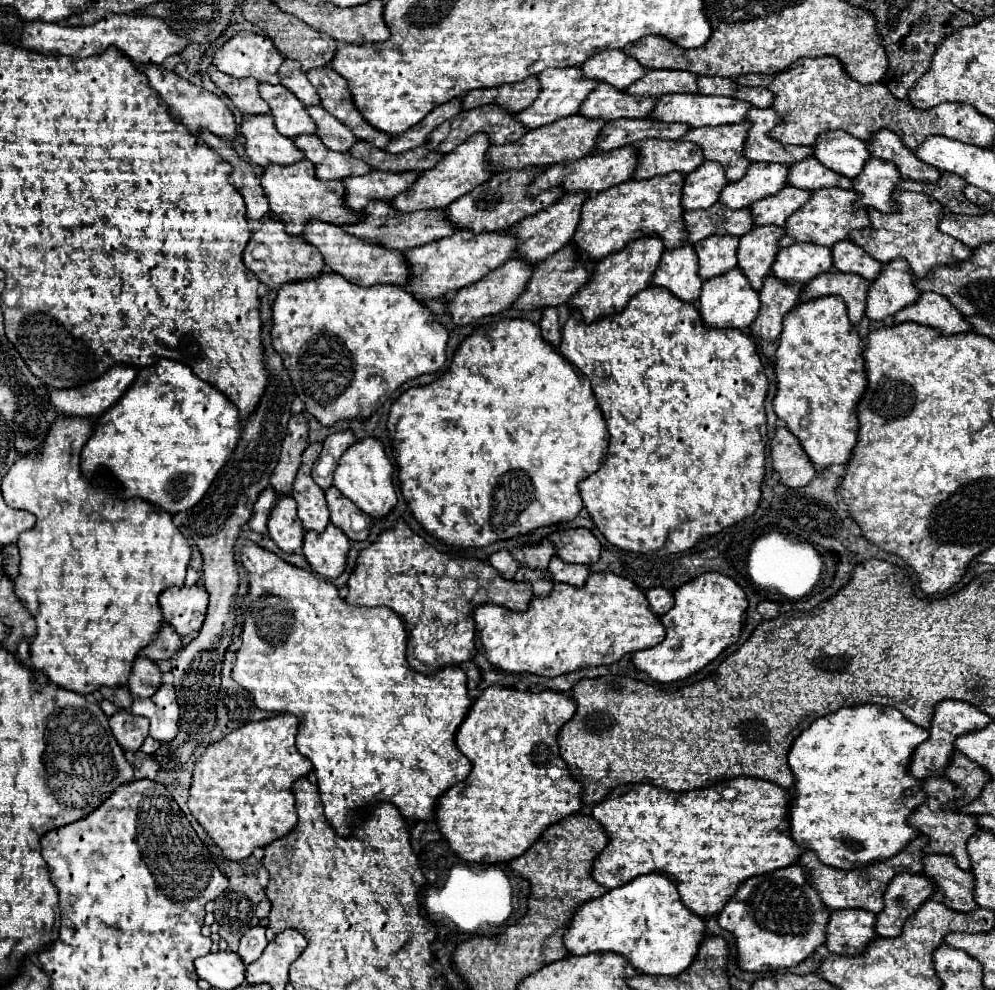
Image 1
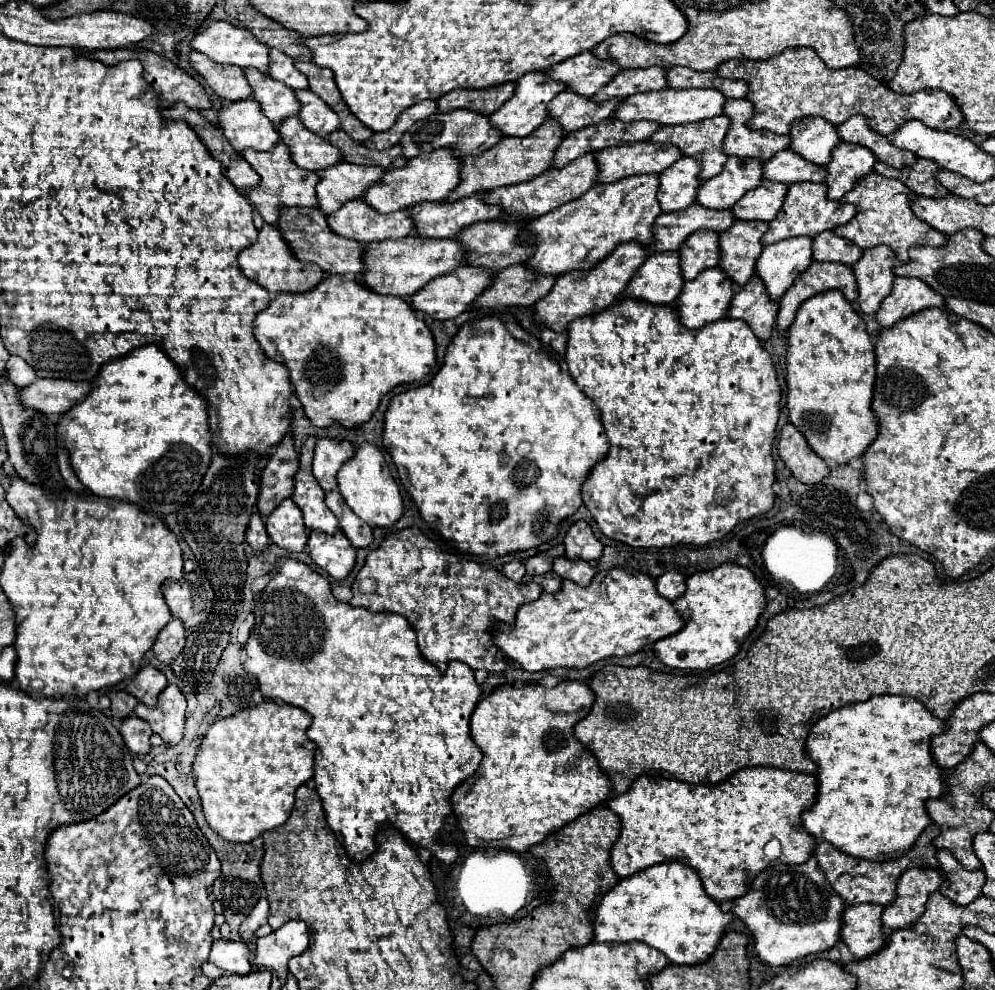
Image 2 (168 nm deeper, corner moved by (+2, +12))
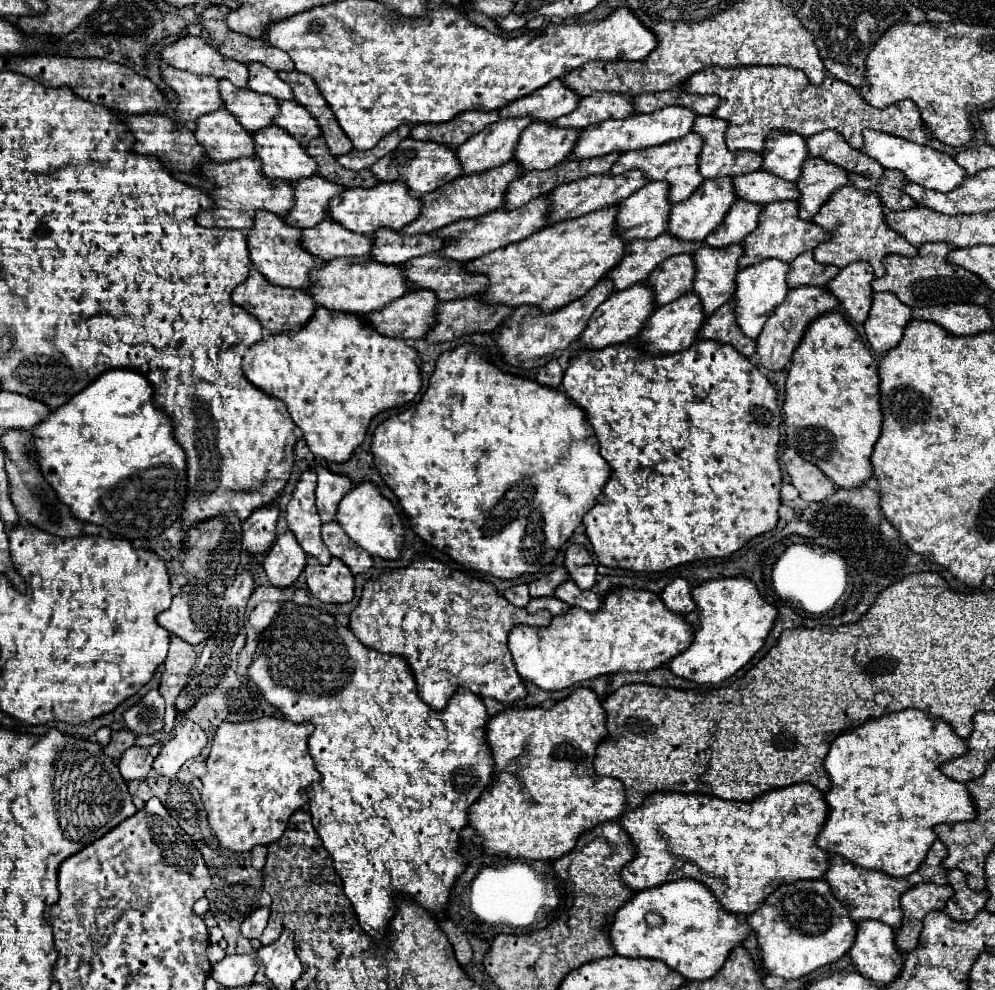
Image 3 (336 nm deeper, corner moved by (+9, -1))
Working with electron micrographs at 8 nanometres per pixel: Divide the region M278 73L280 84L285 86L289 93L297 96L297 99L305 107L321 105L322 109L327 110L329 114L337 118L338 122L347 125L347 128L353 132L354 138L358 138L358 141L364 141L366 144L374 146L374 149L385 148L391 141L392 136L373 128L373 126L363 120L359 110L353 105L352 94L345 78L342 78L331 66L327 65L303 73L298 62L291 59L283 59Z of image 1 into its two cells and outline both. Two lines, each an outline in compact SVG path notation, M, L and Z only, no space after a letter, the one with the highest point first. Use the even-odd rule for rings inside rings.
M283 59L279 67L280 84L285 86L289 93L297 96L305 107L320 105L317 89L311 85L306 73L300 69L298 62L291 59Z
M331 66L309 70L306 75L311 85L317 89L322 109L337 118L338 122L347 125L354 138L374 146L374 149L382 149L389 144L392 136L373 128L363 120L359 110L353 105L352 94L345 78Z

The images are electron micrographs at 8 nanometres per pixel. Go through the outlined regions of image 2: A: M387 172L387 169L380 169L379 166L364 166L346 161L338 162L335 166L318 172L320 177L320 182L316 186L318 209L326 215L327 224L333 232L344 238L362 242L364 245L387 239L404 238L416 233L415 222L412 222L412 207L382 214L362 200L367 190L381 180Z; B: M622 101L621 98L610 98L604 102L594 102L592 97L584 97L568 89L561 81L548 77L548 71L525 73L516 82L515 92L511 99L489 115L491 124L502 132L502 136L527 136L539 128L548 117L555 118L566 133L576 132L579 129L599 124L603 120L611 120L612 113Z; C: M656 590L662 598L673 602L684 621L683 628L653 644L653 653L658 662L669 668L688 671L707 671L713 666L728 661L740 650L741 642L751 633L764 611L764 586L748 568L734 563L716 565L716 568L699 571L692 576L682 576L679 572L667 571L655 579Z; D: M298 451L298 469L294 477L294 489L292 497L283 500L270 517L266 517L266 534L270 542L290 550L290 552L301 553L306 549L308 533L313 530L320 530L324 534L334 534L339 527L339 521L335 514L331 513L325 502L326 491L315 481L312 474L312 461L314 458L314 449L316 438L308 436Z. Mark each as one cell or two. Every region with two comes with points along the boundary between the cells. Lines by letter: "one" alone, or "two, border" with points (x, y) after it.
A: two, border (361, 198), (347, 199), (335, 211), (326, 215)
B: two, border (567, 89), (563, 89), (547, 105), (549, 116)
C: two, border (686, 577), (684, 592), (672, 601)
D: two, border (292, 497), (292, 501), (301, 512), (304, 525), (309, 530)

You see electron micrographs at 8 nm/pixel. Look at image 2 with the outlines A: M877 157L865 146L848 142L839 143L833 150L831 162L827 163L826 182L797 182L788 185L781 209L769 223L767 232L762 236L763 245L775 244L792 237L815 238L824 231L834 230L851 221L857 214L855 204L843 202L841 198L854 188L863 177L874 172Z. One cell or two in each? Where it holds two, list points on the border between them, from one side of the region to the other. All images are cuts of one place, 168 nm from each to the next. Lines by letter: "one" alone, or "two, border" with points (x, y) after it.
A: two, border (826, 182), (827, 194), (833, 199), (840, 200)

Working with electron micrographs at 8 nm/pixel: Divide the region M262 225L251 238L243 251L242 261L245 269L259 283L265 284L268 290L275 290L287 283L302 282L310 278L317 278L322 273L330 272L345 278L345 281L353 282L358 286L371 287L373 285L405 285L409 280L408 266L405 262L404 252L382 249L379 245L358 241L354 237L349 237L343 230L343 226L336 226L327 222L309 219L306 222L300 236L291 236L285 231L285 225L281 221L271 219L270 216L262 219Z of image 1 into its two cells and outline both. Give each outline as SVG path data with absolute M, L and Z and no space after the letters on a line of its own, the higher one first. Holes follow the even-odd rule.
M270 216L262 219L262 225L251 238L243 251L242 261L245 269L259 283L265 284L268 290L275 290L287 283L302 282L326 272L325 263L315 246L308 245L302 236L291 236L285 231L281 221L271 219Z
M309 219L300 236L308 245L315 246L325 263L325 270L338 274L345 281L358 286L371 287L373 285L405 285L409 280L408 266L404 252L382 249L379 245L358 241L349 237L343 226L336 226L327 222Z

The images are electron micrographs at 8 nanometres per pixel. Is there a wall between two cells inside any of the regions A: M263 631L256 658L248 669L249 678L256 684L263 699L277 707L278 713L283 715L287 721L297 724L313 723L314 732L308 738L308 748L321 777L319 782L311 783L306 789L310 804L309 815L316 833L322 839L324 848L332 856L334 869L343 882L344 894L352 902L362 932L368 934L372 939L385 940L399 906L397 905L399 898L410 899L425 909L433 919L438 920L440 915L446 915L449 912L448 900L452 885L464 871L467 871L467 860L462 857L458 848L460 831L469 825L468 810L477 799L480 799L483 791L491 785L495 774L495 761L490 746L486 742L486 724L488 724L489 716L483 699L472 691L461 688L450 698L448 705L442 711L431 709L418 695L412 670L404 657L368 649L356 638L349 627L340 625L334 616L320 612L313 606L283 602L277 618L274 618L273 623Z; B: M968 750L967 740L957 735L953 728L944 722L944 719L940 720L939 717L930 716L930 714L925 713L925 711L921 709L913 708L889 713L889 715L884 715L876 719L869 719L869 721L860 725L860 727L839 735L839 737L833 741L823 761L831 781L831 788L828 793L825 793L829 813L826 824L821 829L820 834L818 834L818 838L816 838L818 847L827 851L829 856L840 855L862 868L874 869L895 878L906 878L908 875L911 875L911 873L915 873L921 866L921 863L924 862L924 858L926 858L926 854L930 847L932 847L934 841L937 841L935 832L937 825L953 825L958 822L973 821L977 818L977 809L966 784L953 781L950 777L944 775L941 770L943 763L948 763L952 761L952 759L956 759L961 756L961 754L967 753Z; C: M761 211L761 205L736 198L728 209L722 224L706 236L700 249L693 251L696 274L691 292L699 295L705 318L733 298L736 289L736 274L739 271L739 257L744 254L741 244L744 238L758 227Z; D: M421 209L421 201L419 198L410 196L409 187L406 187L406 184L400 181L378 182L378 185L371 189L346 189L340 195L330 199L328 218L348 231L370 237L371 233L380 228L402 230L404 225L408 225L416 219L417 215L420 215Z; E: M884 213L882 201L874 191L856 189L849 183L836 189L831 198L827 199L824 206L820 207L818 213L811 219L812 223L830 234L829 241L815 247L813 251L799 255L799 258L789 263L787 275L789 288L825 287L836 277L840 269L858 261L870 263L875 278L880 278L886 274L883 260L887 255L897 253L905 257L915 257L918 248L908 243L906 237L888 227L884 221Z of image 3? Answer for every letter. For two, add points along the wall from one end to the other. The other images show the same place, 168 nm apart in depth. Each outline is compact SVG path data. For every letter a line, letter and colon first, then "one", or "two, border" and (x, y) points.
A: one
B: one
C: two, border (704, 244), (716, 248), (734, 243), (740, 244)
D: one
E: two, border (813, 251), (812, 255), (818, 262), (831, 264), (839, 269)

